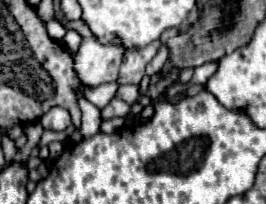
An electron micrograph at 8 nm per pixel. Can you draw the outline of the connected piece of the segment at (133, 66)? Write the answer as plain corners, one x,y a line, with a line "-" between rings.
154,40
152,44
144,46
144,48
134,48
134,50
126,52
124,60
122,60
122,66
120,66
118,82
120,84
138,84
144,76
146,64
156,56
158,48
160,48
160,42

